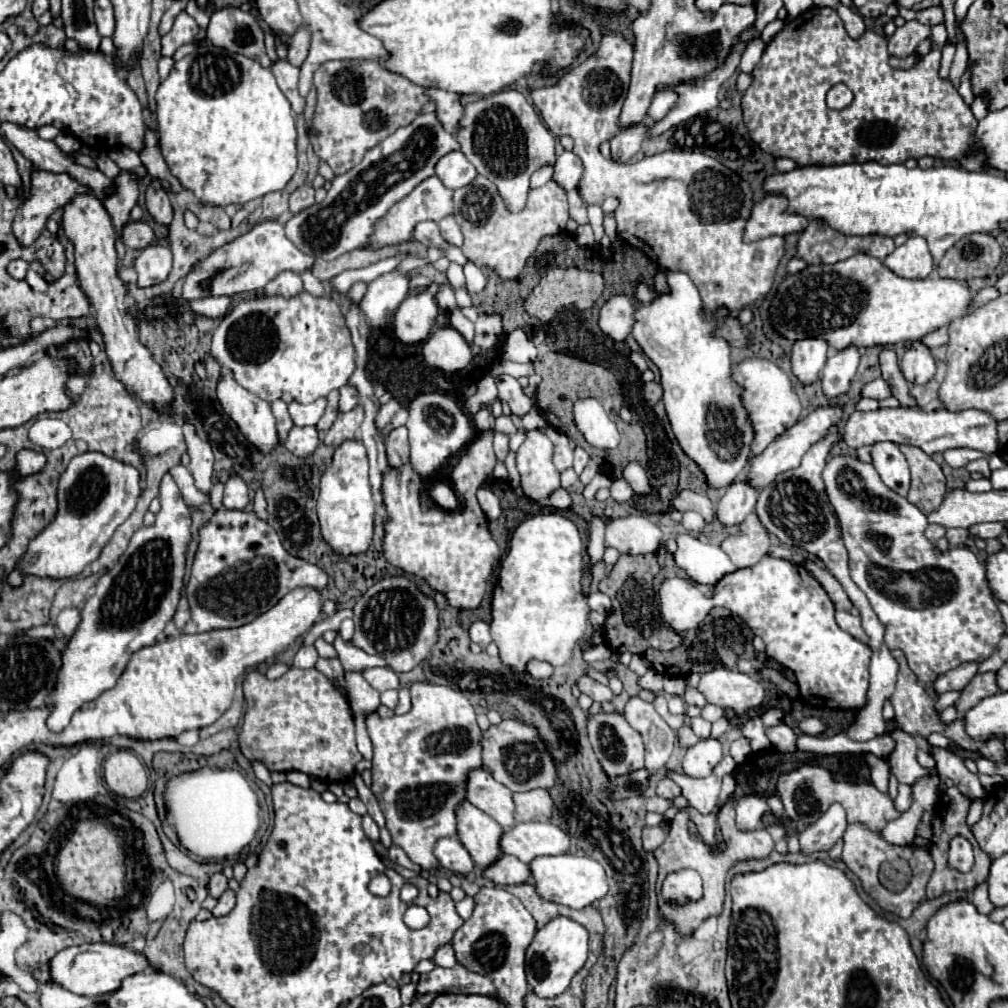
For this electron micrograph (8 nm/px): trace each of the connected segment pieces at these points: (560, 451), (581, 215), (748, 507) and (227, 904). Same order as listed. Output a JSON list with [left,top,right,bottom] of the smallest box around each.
[[547,427,573,471],[567,189,587,225],[717,479,759,525],[213,889,235,917]]

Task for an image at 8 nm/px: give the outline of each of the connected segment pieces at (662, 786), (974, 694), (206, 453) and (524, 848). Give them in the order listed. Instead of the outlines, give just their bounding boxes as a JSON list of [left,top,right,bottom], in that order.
[[657,779,681,799],[955,671,999,715],[183,419,213,493],[501,823,569,863]]

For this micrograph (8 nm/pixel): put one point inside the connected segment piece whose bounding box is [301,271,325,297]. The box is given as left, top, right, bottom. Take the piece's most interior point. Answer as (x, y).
(312, 284)

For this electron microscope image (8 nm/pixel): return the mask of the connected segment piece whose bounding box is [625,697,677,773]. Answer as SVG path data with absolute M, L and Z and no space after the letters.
M631 697L625 705L625 717L633 729L637 729L645 743L645 767L655 773L665 767L675 747L675 731L659 717L651 703L639 697Z

